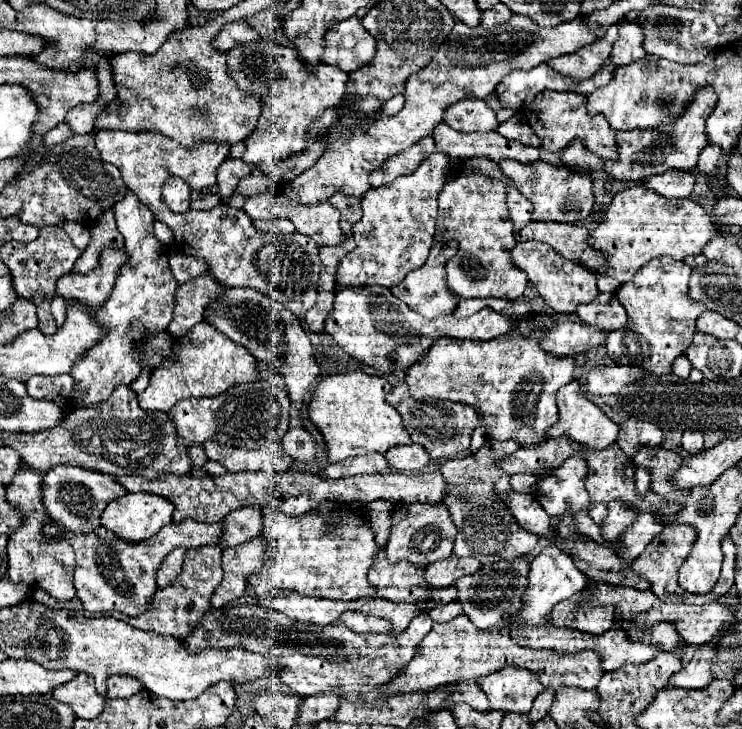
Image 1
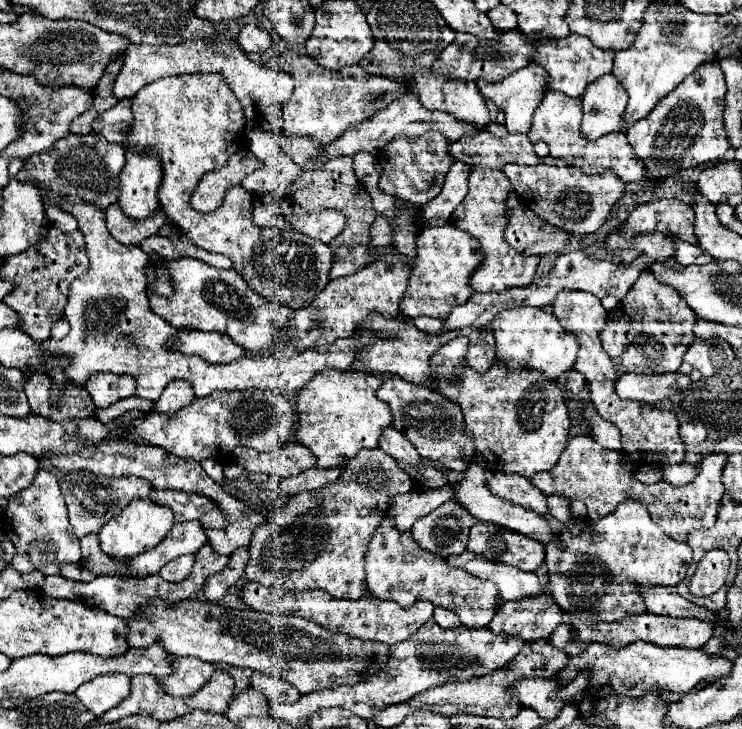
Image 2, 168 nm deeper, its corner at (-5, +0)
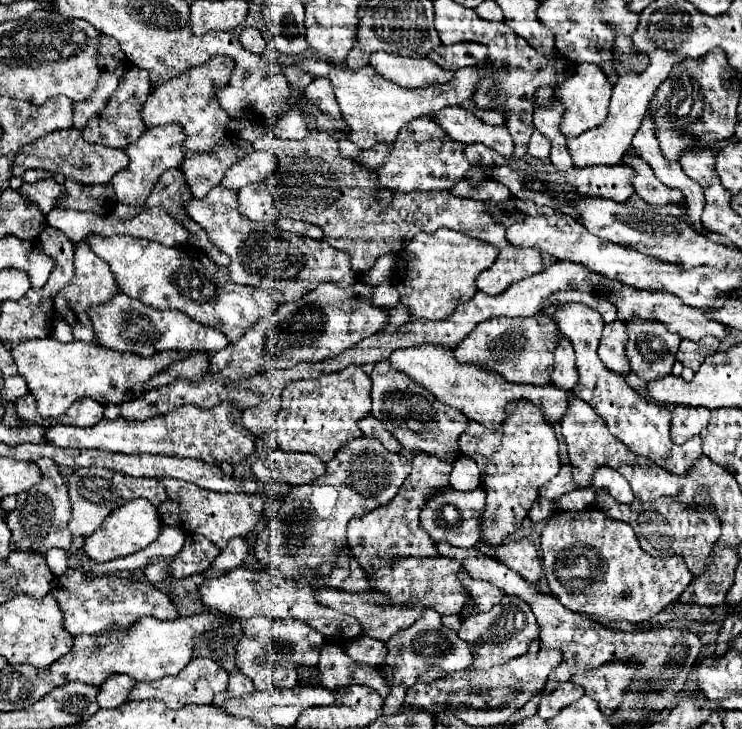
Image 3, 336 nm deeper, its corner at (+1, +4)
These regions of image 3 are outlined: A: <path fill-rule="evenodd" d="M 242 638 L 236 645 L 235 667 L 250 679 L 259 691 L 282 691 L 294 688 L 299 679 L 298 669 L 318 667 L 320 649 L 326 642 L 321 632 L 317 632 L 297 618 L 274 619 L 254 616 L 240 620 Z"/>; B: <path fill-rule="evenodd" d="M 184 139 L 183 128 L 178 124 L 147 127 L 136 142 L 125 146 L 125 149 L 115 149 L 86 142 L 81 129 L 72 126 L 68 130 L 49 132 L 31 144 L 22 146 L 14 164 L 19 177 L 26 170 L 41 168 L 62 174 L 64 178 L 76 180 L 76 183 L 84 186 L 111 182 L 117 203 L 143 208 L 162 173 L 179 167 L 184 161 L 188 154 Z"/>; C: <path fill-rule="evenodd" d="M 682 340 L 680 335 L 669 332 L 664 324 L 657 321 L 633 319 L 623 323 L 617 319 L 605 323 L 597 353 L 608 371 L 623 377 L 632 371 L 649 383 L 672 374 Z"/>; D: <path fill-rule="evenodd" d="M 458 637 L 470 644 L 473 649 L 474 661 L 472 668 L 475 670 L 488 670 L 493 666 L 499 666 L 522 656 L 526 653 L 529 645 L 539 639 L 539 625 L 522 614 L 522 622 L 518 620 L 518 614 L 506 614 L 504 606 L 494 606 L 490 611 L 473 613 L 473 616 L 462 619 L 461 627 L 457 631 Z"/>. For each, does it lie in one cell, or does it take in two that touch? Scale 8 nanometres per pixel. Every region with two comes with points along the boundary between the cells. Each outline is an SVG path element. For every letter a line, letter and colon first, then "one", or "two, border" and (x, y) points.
A: one
B: two, border (124, 149), (123, 151), (128, 158), (129, 164), (119, 171), (111, 181)
C: two, border (626, 323), (627, 338), (624, 353), (631, 370)
D: one

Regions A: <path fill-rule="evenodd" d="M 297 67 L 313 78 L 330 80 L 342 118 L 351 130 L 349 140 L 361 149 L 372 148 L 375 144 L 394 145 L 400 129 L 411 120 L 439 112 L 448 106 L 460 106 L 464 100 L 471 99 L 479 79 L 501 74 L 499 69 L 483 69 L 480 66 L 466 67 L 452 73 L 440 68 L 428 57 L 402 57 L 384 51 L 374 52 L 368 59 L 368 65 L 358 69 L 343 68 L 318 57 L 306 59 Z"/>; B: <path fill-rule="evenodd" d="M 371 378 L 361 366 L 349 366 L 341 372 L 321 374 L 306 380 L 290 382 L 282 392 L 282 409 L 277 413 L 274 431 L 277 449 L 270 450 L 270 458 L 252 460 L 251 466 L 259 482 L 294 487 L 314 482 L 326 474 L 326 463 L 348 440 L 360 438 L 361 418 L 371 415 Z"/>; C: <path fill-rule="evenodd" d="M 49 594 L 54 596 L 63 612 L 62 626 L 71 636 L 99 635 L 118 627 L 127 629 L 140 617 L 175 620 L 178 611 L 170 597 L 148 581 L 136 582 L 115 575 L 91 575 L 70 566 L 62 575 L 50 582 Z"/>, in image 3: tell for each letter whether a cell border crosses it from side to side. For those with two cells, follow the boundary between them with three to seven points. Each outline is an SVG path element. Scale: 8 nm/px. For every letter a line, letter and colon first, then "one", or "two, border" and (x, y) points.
A: two, border (368, 65), (380, 75), (401, 87), (410, 88), (443, 83), (450, 79), (453, 73)
B: two, border (277, 449), (313, 453), (325, 463)
C: one

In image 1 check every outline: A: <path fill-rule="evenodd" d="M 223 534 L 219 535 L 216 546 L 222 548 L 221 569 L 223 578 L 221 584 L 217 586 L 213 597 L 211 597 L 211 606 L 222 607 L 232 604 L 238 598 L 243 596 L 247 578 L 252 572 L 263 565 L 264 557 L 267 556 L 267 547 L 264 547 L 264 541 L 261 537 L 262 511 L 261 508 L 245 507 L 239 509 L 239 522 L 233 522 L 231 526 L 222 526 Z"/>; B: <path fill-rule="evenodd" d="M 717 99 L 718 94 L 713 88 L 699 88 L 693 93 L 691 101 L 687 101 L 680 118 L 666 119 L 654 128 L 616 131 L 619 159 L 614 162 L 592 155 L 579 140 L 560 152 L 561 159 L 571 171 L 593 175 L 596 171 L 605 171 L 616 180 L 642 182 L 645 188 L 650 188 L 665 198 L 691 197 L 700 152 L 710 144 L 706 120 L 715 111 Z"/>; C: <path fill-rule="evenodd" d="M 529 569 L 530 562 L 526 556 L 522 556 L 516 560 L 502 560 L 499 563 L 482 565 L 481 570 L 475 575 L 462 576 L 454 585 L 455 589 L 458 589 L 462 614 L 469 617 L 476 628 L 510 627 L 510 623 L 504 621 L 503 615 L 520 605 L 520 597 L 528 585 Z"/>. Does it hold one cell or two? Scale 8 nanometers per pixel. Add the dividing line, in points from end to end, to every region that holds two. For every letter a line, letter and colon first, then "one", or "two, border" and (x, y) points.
A: two, border (260, 535), (241, 543), (222, 549)
B: two, border (694, 171), (668, 170), (661, 174), (650, 176), (643, 182)
C: one

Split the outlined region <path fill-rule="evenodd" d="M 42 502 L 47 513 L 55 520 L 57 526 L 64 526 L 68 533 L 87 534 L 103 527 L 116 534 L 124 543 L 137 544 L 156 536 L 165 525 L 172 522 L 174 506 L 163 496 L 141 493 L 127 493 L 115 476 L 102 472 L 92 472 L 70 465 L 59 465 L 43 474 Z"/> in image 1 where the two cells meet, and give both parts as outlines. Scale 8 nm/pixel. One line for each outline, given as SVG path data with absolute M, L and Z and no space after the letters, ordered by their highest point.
M59 465L43 474L42 502L57 526L64 526L68 533L87 534L100 528L105 507L127 493L115 476L92 472L70 465Z
M128 493L122 498L111 501L105 507L100 519L100 527L116 534L124 543L137 544L156 536L165 525L172 522L174 506L163 496L141 493Z

